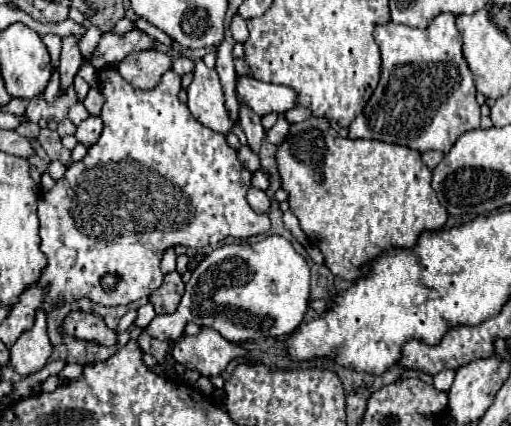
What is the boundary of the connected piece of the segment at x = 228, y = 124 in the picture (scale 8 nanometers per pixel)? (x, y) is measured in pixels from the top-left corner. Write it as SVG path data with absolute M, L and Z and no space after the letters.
M196 61L194 81L190 83L188 91L188 107L190 113L208 129L216 133L230 133L236 121L230 117L224 105L224 91L214 69L208 69L204 61Z

